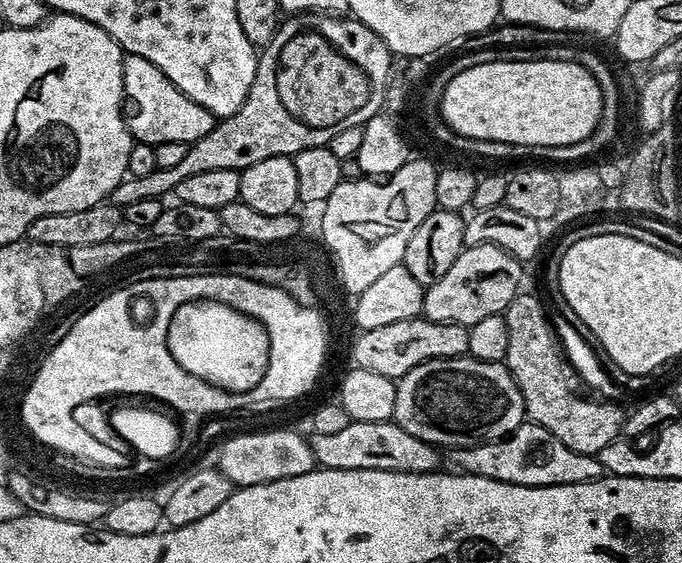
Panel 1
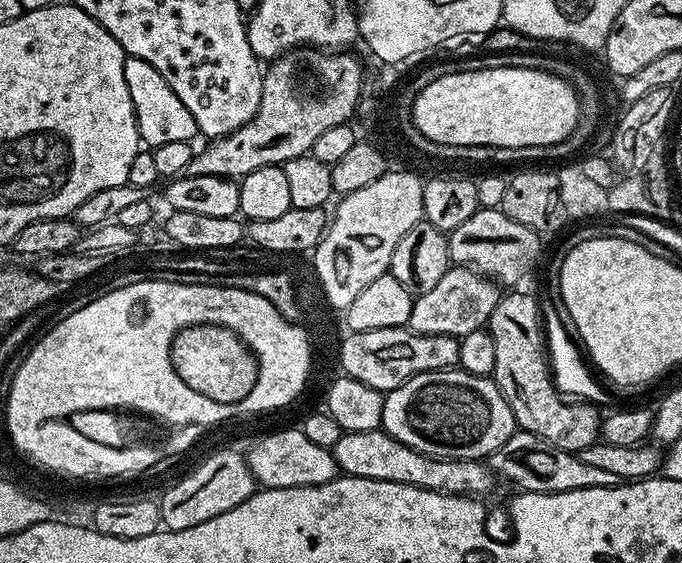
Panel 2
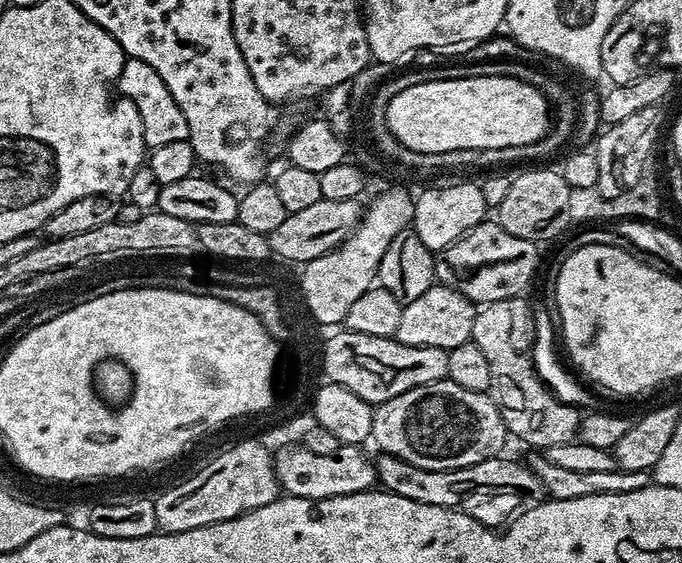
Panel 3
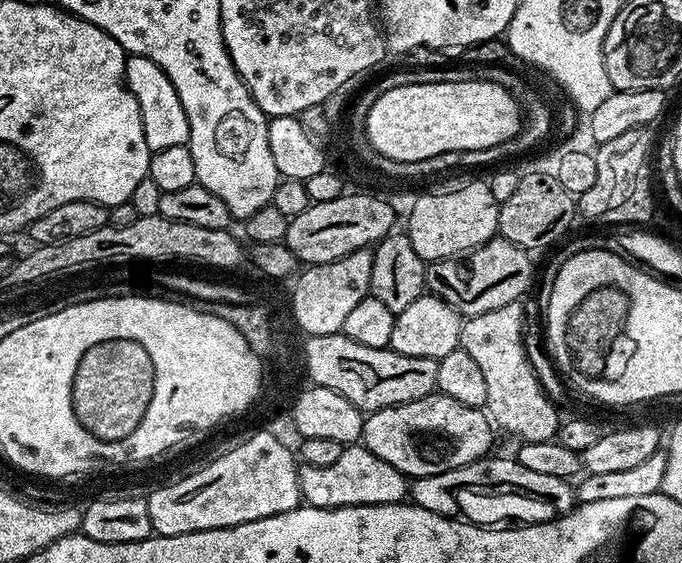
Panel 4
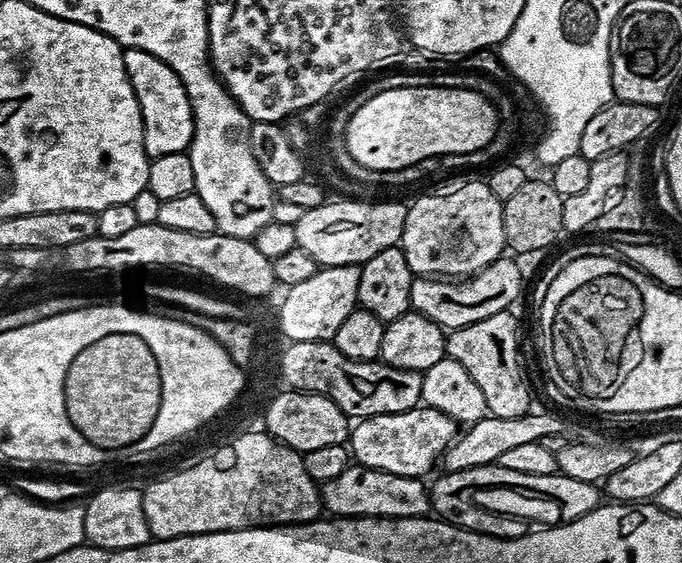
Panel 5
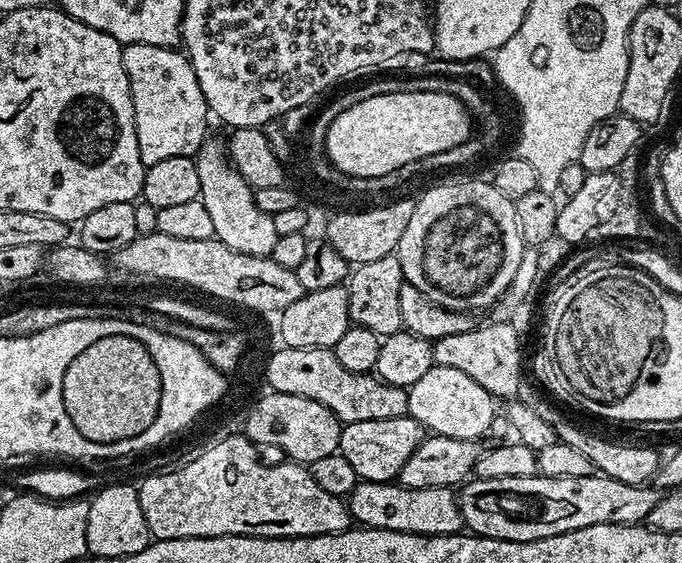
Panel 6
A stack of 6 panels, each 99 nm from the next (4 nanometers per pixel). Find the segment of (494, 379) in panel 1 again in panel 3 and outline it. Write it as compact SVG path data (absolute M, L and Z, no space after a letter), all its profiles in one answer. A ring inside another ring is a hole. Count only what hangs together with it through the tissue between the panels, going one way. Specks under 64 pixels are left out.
M449 379L414 386L414 390L406 390L406 394L390 398L390 402L375 405L372 417L371 439L376 440L379 451L402 458L410 466L422 466L422 470L474 466L474 462L501 455L505 451L504 439L510 436L499 404L488 392L466 390L466 386Z

